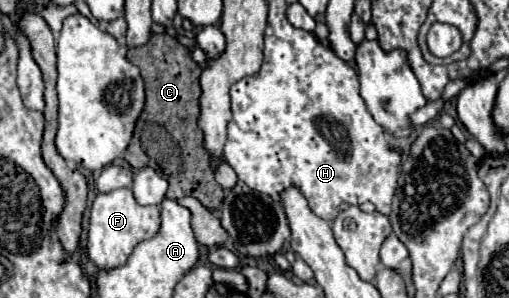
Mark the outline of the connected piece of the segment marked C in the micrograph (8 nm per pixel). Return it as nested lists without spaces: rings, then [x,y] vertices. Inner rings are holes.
[[[155,33],[149,39],[149,45],[129,49],[127,59],[141,69],[147,101],[141,117],[137,119],[131,145],[125,151],[125,161],[133,169],[157,165],[161,175],[169,181],[169,199],[181,199],[183,195],[191,195],[199,199],[207,209],[217,211],[223,201],[223,187],[217,185],[215,173],[211,171],[209,153],[203,147],[203,133],[197,125],[201,69],[191,61],[191,51],[187,63],[187,47],[183,47],[175,37],[169,37],[167,33]],[[181,67],[193,67],[193,79],[189,71],[181,73]]]

